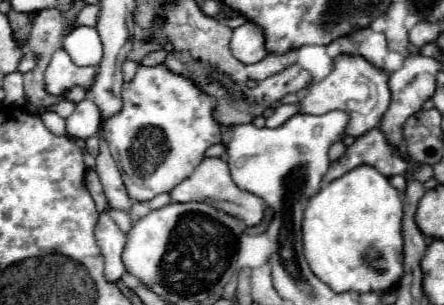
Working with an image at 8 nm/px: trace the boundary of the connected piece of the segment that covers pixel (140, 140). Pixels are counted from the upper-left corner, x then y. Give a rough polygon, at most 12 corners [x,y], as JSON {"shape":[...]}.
{"shape":[[140,65],[104,139],[132,201],[220,143],[216,101]]}

